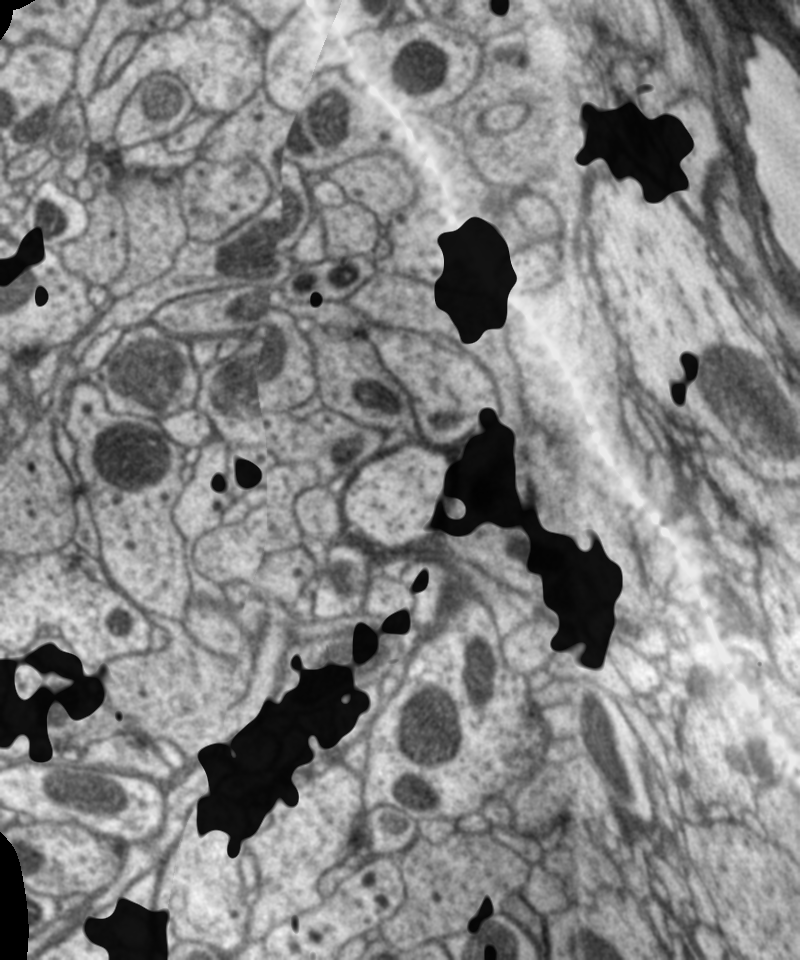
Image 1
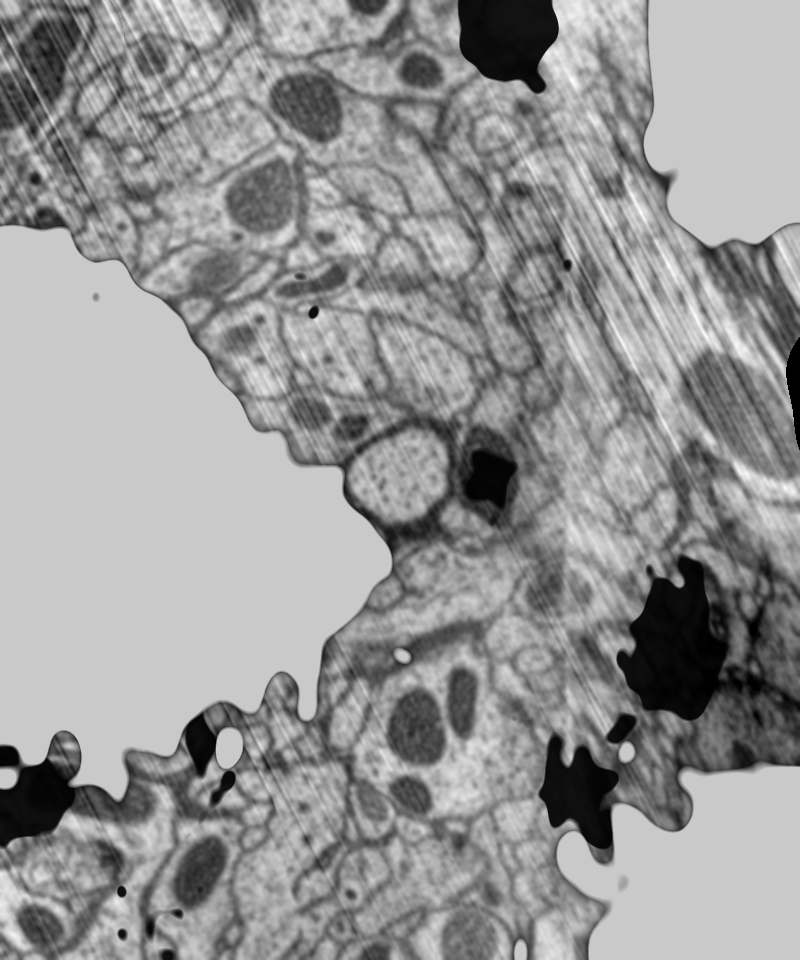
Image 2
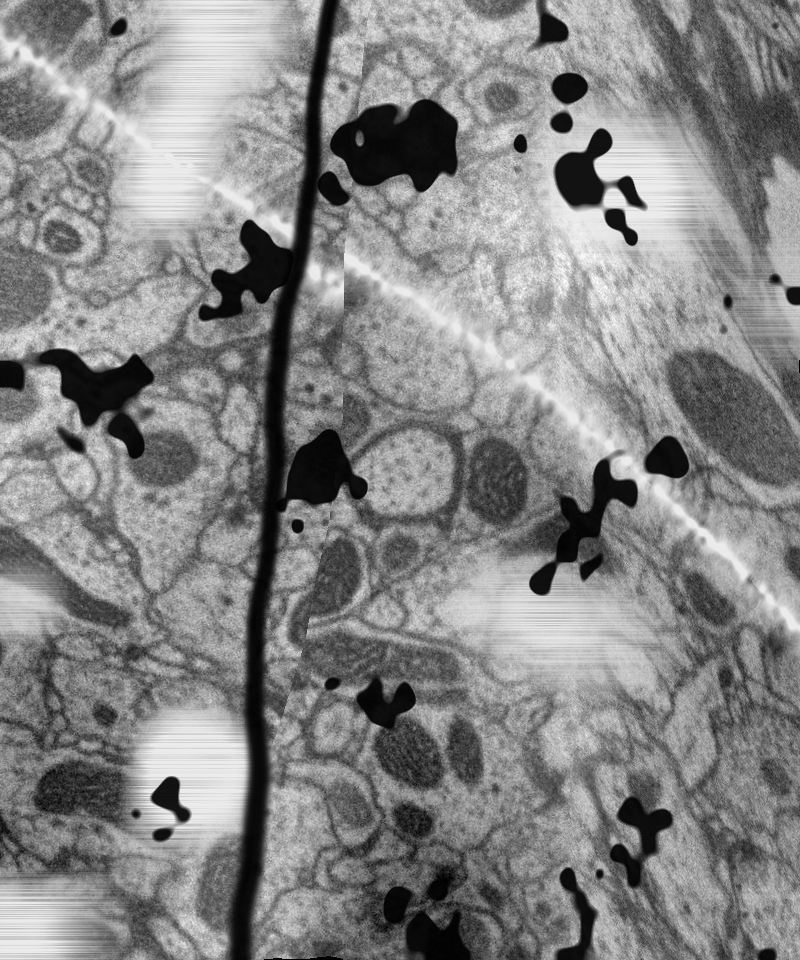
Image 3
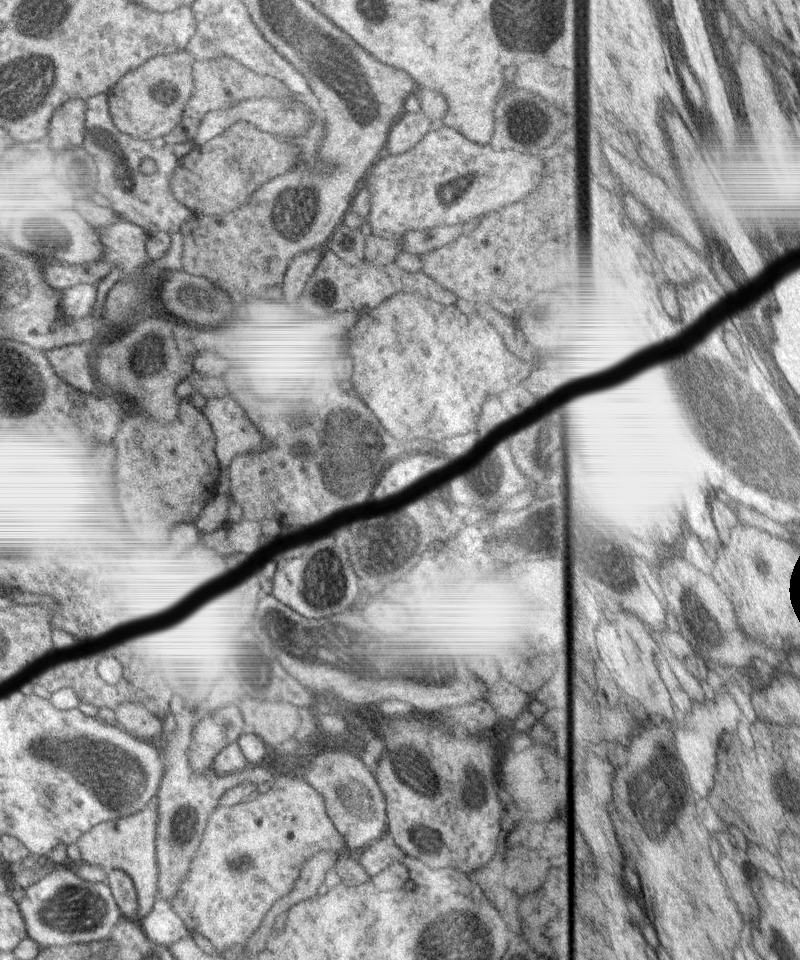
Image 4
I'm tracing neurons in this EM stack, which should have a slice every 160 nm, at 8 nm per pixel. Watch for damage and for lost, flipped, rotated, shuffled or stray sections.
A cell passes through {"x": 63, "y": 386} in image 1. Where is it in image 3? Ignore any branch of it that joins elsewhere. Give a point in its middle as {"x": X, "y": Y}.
{"x": 26, "y": 497}

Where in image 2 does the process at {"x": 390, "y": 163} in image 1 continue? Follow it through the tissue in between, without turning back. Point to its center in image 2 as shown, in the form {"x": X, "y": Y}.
{"x": 365, "y": 186}

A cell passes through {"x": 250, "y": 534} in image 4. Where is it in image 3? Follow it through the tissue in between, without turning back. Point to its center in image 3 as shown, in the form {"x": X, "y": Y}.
{"x": 228, "y": 538}

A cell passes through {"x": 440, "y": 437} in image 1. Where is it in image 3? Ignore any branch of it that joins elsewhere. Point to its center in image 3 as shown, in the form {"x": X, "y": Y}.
{"x": 407, "y": 317}

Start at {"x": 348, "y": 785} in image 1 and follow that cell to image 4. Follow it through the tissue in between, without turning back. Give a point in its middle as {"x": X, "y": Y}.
{"x": 248, "y": 856}

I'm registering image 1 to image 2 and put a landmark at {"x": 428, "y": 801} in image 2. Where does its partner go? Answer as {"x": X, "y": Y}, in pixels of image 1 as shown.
{"x": 440, "y": 813}

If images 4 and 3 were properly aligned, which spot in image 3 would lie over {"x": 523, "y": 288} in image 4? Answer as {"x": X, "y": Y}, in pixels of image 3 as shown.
{"x": 497, "y": 251}

